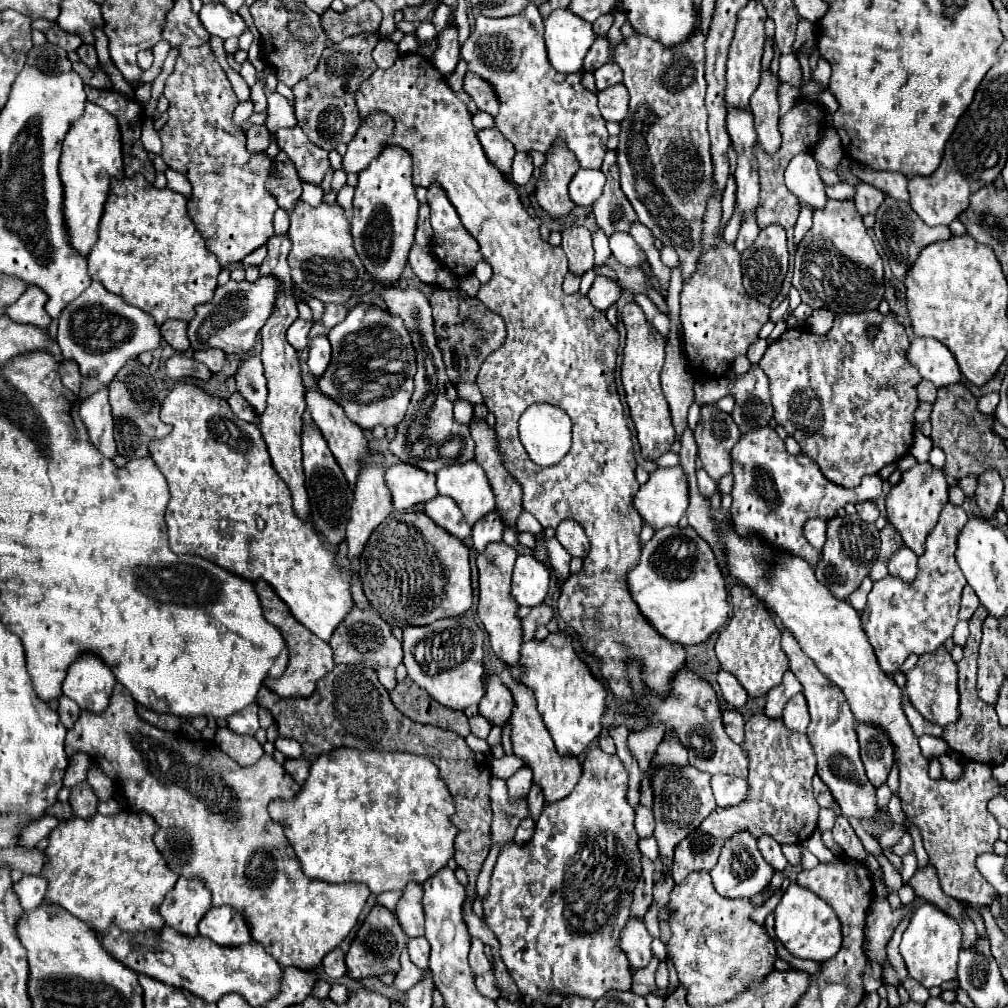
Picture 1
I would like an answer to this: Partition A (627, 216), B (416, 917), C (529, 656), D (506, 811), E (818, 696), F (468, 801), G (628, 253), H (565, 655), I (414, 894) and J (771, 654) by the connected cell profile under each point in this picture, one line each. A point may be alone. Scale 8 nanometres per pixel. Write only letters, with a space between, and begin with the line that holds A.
A
B I
C H
D
E
F
G
J

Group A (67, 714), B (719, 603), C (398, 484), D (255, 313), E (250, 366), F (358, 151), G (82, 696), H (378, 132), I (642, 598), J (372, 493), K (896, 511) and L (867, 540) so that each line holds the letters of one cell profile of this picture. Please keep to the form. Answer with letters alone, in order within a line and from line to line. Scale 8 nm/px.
A
B I
C
D
E
F H
G
J
K
L

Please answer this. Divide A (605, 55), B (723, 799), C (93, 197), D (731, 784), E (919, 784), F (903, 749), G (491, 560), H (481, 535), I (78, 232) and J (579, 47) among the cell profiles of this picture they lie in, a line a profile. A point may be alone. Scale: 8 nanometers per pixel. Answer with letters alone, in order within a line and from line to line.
A
B D
C I
E F
G
H
J

